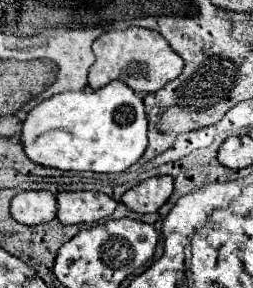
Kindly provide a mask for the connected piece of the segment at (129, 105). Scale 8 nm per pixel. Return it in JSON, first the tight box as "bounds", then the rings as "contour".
{"bounds":[22,81,148,173],"contour":[[[112,81],[102,89],[58,93],[28,113],[22,123],[22,145],[28,159],[38,165],[64,171],[122,173],[148,147],[148,117],[142,95],[122,81]]]}

